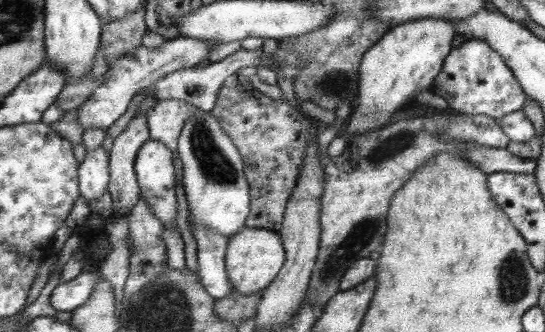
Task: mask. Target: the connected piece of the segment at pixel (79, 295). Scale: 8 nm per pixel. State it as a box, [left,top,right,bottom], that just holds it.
[49,272,98,312]

